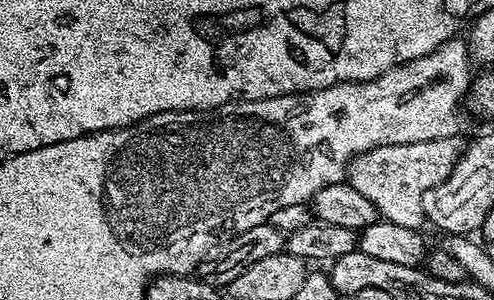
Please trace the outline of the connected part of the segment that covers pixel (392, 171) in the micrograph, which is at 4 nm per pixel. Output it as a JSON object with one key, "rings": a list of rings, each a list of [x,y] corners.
{"rings":[[[461,135],[448,138],[436,138],[428,142],[412,142],[396,146],[380,146],[355,156],[348,165],[348,182],[372,206],[376,206],[379,217],[388,223],[396,223],[421,229],[426,215],[424,214],[424,194],[432,186],[440,186],[444,178],[452,172],[464,151],[464,140]]]}

